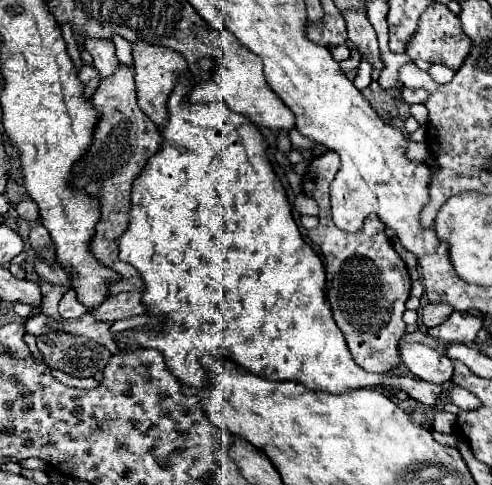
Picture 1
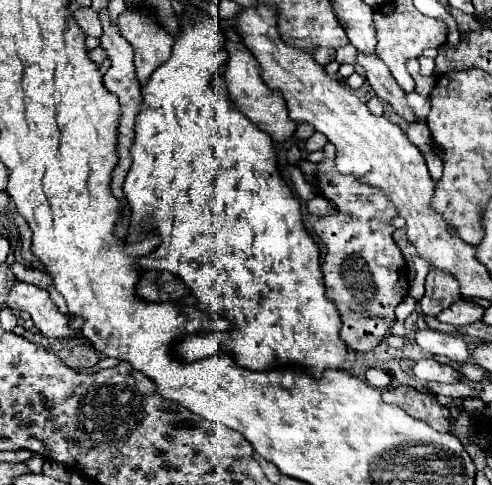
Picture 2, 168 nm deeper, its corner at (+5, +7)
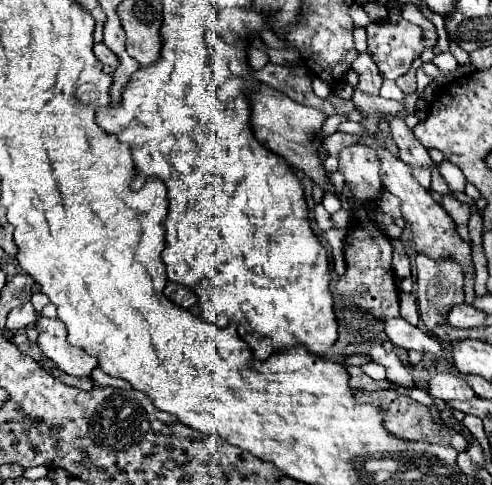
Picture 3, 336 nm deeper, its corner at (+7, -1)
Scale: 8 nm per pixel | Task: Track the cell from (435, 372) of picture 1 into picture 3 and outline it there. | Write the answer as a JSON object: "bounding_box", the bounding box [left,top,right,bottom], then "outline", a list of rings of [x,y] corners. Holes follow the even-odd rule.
{"bounding_box":[427,372,475,400],"outline":[[[441,372],[429,380],[427,392],[439,400],[469,400],[475,396],[473,388],[451,372]]]}

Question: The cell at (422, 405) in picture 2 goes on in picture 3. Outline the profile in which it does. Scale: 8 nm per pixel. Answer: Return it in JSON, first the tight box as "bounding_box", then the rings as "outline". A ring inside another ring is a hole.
{"bounding_box":[355,390,467,452],"outline":[[[357,390],[355,398],[357,398],[359,404],[371,404],[371,406],[379,406],[379,408],[387,410],[387,414],[385,414],[385,428],[389,432],[401,436],[401,438],[423,440],[423,442],[447,442],[447,444],[457,446],[459,452],[463,452],[467,448],[467,440],[459,432],[455,432],[451,426],[445,426],[445,424],[439,424],[439,422],[433,420],[429,406],[419,404],[413,398],[409,398],[409,396],[391,394],[391,392],[395,392],[395,390],[375,390],[375,392]]]}

